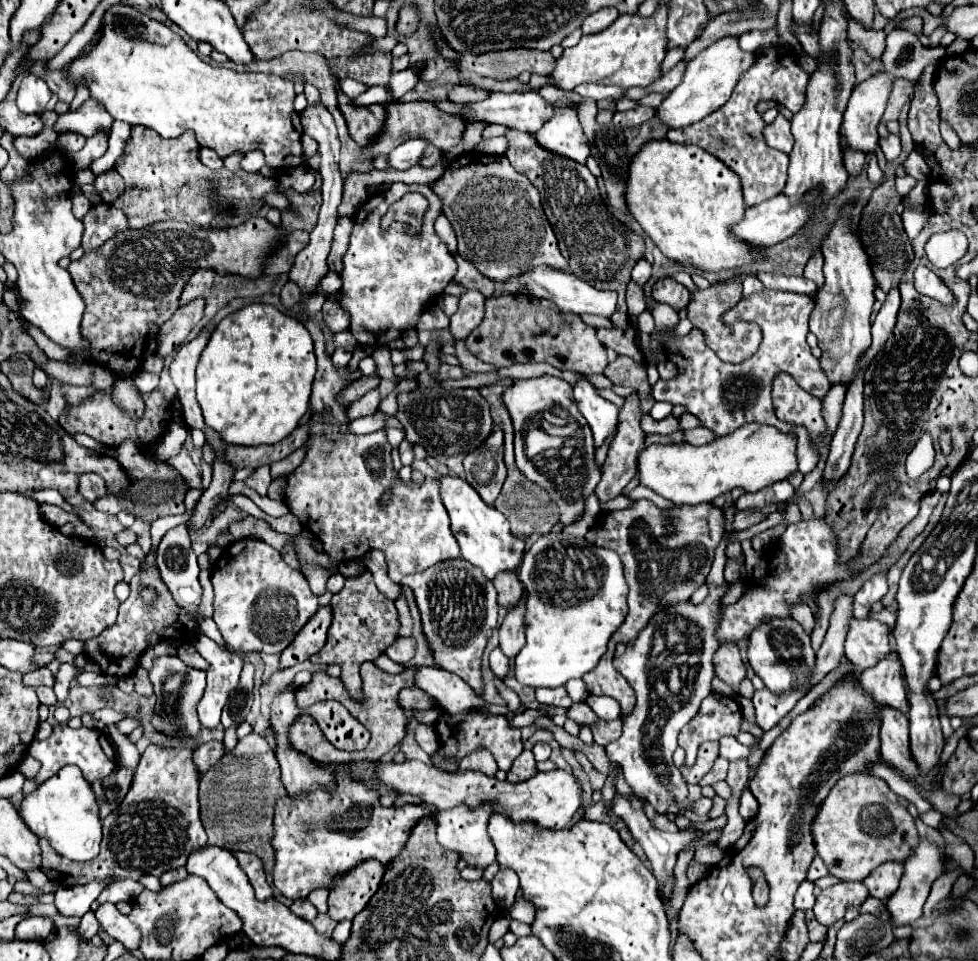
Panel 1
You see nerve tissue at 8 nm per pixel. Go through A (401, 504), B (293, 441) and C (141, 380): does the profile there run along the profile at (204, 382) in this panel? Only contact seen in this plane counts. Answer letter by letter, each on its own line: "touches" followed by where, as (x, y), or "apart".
A: touches (314, 355)
B: touches (263, 444)
C: apart

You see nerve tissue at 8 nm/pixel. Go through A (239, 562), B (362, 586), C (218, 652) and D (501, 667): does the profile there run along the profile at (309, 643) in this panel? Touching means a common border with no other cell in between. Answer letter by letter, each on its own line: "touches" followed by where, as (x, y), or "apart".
A: touches (299, 631)
B: touches (326, 634)
C: apart
D: apart

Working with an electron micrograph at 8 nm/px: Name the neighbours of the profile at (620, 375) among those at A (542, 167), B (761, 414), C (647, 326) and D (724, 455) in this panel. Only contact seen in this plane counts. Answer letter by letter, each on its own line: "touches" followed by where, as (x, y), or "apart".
A: touches (632, 360)
B: touches (652, 394)
C: apart
D: apart

